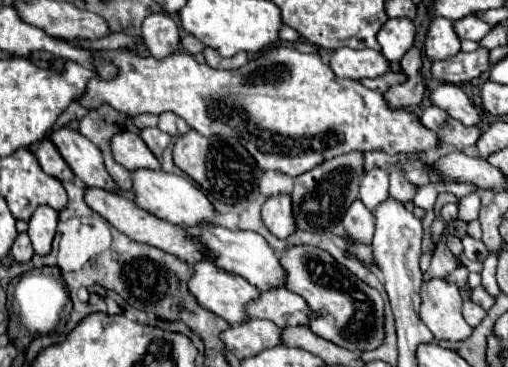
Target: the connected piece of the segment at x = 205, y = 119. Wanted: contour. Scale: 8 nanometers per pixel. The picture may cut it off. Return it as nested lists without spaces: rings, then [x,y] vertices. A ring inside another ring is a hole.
[[[270,47],[264,49],[260,55],[252,57],[246,63],[246,79],[244,69],[234,71],[220,71],[212,69],[206,63],[200,65],[190,53],[174,53],[162,61],[154,57],[138,57],[130,51],[102,51],[106,61],[118,65],[120,75],[112,81],[102,81],[100,77],[88,83],[86,93],[80,97],[82,105],[88,109],[96,109],[102,103],[110,103],[114,109],[126,115],[140,115],[140,113],[164,113],[172,111],[180,115],[194,131],[202,133],[204,137],[210,135],[224,135],[234,137],[240,141],[250,155],[258,161],[258,165],[268,169],[280,169],[286,175],[298,177],[322,161],[328,161],[338,155],[346,155],[352,151],[384,151],[388,155],[412,155],[436,149],[440,139],[434,131],[426,129],[414,111],[406,109],[392,109],[384,95],[364,87],[360,81],[338,79],[334,71],[322,61],[318,53],[300,53],[294,47]],[[226,105],[234,109],[242,109],[244,113],[226,113]]]

